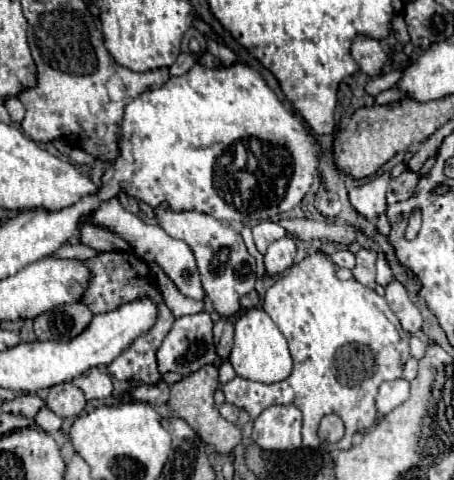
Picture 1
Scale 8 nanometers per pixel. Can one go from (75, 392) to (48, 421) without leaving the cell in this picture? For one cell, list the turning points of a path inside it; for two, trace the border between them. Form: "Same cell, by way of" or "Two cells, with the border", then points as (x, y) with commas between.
Two cells, with the border (46, 406), (51, 411), (53, 411), (53, 413), (56, 413), (57, 415), (59, 415), (59, 417), (62, 417), (66, 420)

